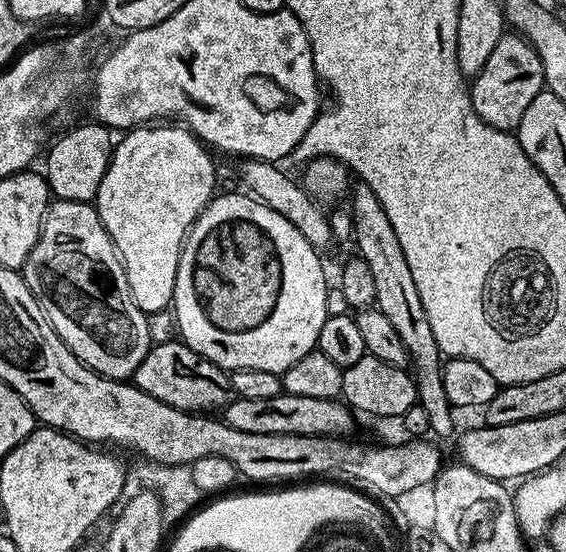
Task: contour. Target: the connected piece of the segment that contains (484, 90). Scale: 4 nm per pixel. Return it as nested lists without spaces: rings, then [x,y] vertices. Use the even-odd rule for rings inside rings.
[[[520,34],[502,36],[499,46],[495,46],[491,58],[487,58],[483,70],[471,80],[473,109],[483,122],[501,132],[513,132],[523,118],[523,110],[535,102],[535,98],[545,88],[543,62],[529,41]]]

